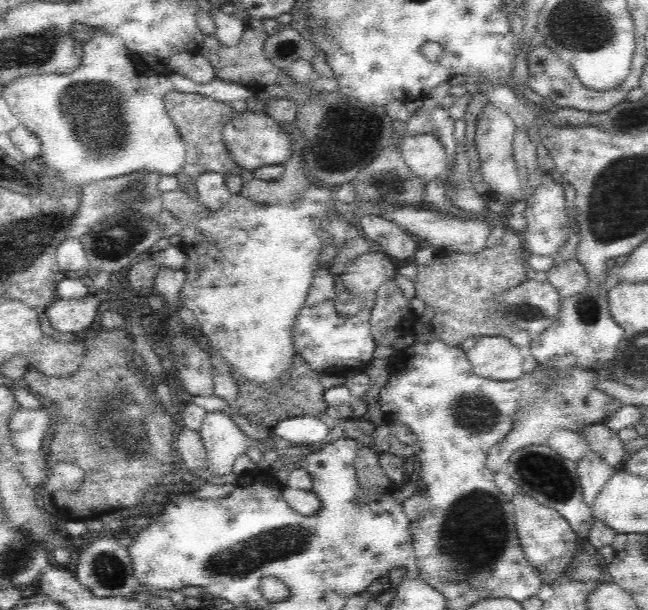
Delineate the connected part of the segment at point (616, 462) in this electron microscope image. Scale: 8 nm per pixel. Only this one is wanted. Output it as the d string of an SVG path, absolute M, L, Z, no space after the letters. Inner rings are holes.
M606 424L586 426L580 434L586 436L588 446L594 452L598 452L612 468L616 468L616 470L622 468L622 464L628 458L628 452L624 450L624 440L620 438L620 434L612 432Z

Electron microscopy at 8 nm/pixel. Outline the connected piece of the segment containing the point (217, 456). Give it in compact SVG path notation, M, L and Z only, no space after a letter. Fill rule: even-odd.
M208 412L198 432L206 448L208 472L212 476L232 474L234 462L252 446L250 438L232 422L230 412Z

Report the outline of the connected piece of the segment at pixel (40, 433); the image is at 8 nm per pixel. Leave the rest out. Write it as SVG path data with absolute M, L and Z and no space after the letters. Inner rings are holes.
M20 408L20 410L16 410L14 418L10 420L12 444L22 452L40 450L46 430L52 424L52 414L56 414L52 408L44 408L44 410Z

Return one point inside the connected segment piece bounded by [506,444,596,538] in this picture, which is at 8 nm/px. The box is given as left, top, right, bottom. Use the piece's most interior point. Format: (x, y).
(552, 480)

